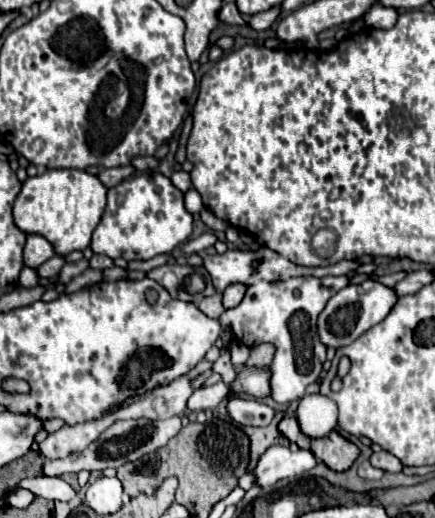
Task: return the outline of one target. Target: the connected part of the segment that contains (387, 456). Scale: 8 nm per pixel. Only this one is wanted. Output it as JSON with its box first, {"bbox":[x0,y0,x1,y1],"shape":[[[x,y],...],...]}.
{"bbox":[370,451,402,473],"shape":[[[376,451],[376,453],[372,453],[370,463],[372,463],[374,467],[382,469],[382,471],[388,471],[388,473],[398,473],[398,471],[402,471],[400,459],[396,459],[396,457],[394,457],[392,453],[388,453],[388,451]]]}

